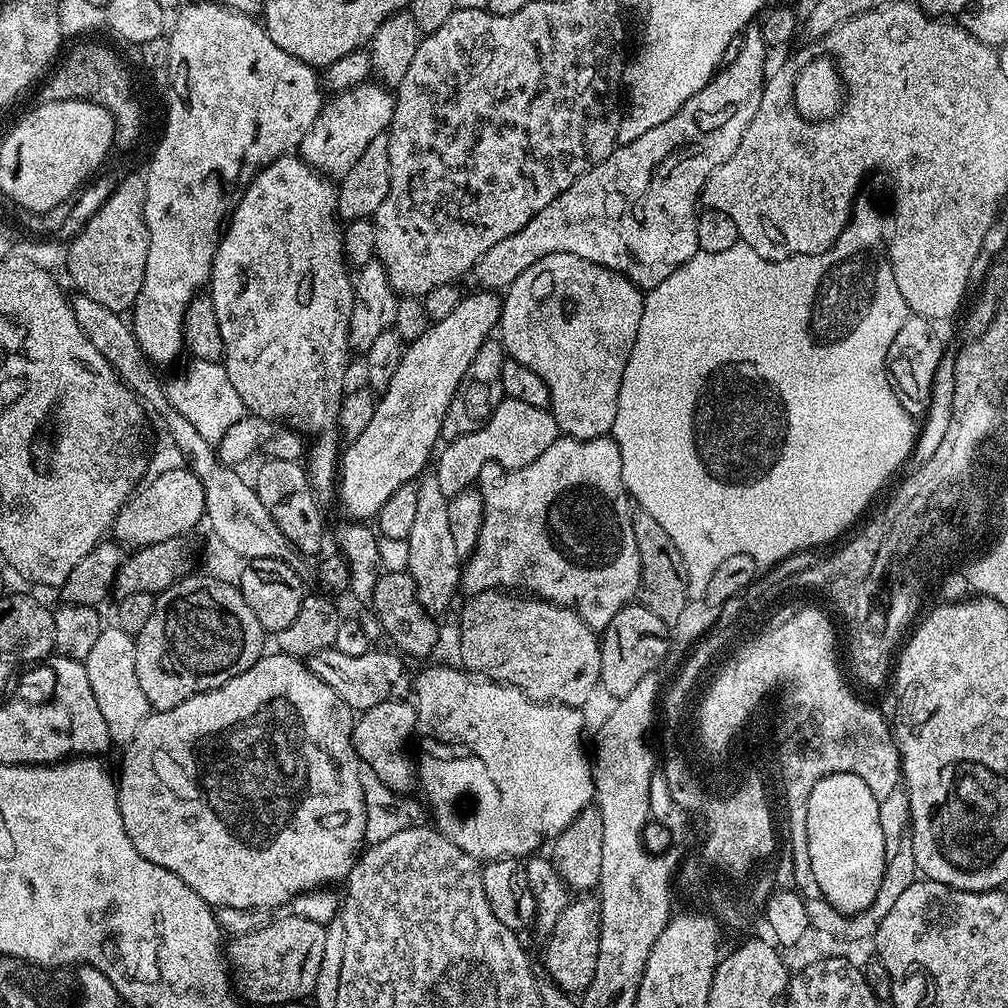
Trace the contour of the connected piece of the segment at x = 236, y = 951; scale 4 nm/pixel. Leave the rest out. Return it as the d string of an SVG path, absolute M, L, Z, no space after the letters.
M286 914L280 916L277 920L269 919L267 922L248 929L243 934L236 934L231 937L232 941L227 941L226 944L226 964L230 969L231 975L234 977L234 984L237 989L244 988L244 996L248 1000L253 1000L256 1004L288 1004L291 1000L304 1000L306 1001L313 995L315 990L315 983L318 982L318 972L322 967L322 956L325 953L327 930L325 925L316 922L307 921L306 918L295 916L293 914Z

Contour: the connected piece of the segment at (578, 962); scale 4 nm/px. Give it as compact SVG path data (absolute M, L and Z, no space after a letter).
M580 894L569 899L568 905L558 914L554 930L546 937L542 963L544 971L552 977L561 991L567 994L583 994L594 978L598 966L598 942L600 941L600 902L595 895Z

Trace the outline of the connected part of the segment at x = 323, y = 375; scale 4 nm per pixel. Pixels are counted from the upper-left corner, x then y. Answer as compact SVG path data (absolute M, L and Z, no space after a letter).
M289 154L280 156L274 162L270 162L264 169L257 174L249 184L245 184L240 201L230 213L230 219L223 229L220 243L216 245L216 257L212 263L212 279L210 281L210 297L213 302L214 310L217 312L218 327L222 334L224 343L224 356L222 363L226 371L229 372L230 380L238 390L238 395L242 398L247 411L254 416L260 416L264 420L279 422L279 420L289 420L293 429L301 433L321 432L322 435L316 441L311 442L306 452L306 471L308 481L312 491L317 497L333 495L334 489L338 484L338 469L342 461L342 444L335 440L338 436L337 420L339 418L340 399L344 384L344 371L348 368L348 319L354 306L356 297L356 285L354 276L348 273L350 264L344 253L344 237L341 225L334 215L336 211L337 185L329 177L311 168L305 160L301 160L299 155Z

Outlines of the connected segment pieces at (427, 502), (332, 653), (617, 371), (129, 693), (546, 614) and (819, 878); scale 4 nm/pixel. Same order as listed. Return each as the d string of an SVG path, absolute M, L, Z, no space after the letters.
M434 472L423 473L417 481L418 501L414 514L413 529L408 535L407 571L415 580L419 604L431 615L438 616L452 602L458 592L462 566L451 537L449 520L449 497L440 489L440 483Z
M333 646L307 657L306 663L312 673L322 678L322 682L326 682L326 686L330 686L330 690L334 690L338 698L342 698L342 702L346 702L354 710L363 710L409 695L414 684L413 677L410 672L408 676L408 668L403 664L405 661L395 651L392 652L370 650L354 658L351 654L342 654Z
M557 252L534 262L534 266L526 269L503 293L498 339L511 359L522 362L522 366L530 366L530 370L534 370L534 374L538 374L538 378L546 382L550 411L557 420L559 431L564 436L572 436L575 440L593 440L611 433L614 426L614 414L618 414L618 390L622 386L622 373L626 371L626 362L630 362L630 350L634 350L634 342L638 338L638 326L642 322L644 297L645 293L642 289L634 282L627 280L620 272L590 262L586 258L578 258L574 254L558 254Z
M106 626L94 641L90 654L83 660L86 674L90 674L90 686L94 689L98 710L102 710L102 718L106 718L106 730L112 744L116 746L127 746L134 734L138 734L138 726L142 726L142 722L150 715L148 699L134 670L135 649L133 633L124 632L115 626Z
M512 590L477 592L460 612L460 660L467 671L497 684L517 688L530 699L583 709L600 683L600 641L597 633L573 608L549 604L539 598L516 600Z
M835 772L810 790L806 838L810 846L810 870L814 870L814 882L818 882L820 895L845 914L869 908L878 894L878 886L882 886L886 851L881 801L858 774Z

